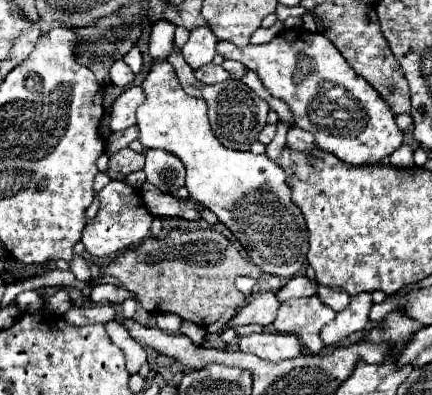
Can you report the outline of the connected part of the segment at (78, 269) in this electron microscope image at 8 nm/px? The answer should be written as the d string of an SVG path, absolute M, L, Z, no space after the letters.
M74 255L74 257L72 257L72 263L70 263L70 271L74 273L76 279L86 281L86 283L90 281L90 269L88 269L88 261L86 261L86 259Z

